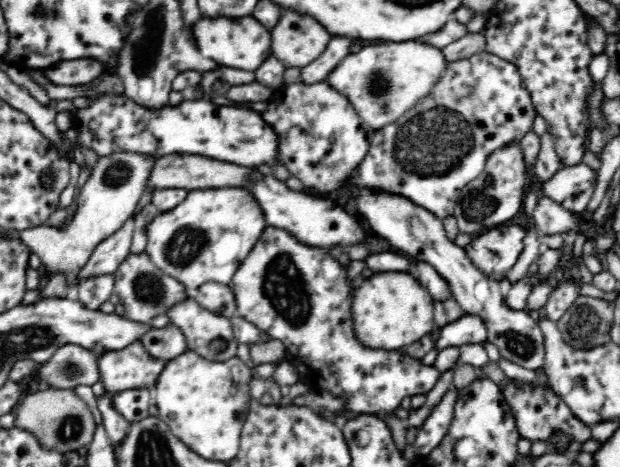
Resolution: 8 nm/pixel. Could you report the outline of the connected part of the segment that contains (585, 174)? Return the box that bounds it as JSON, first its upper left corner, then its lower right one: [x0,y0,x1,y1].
[542,162,597,216]

